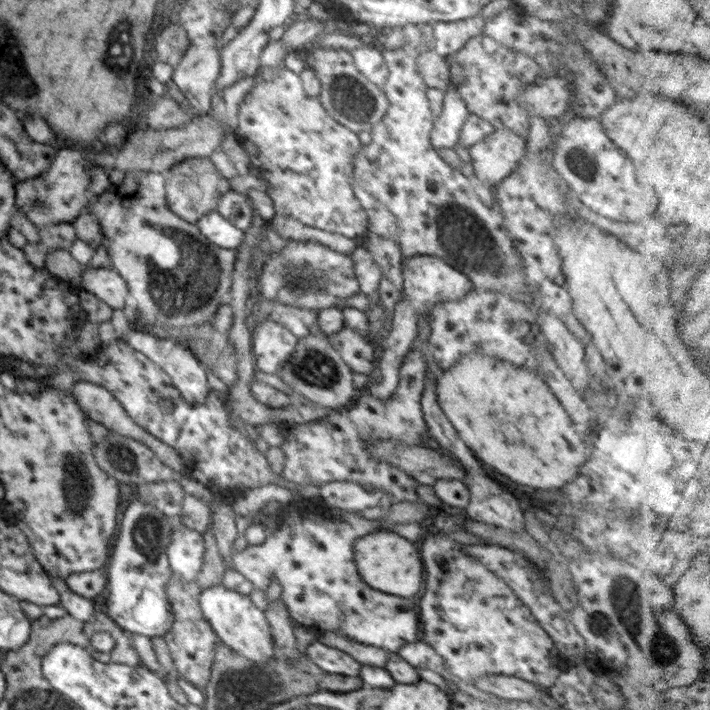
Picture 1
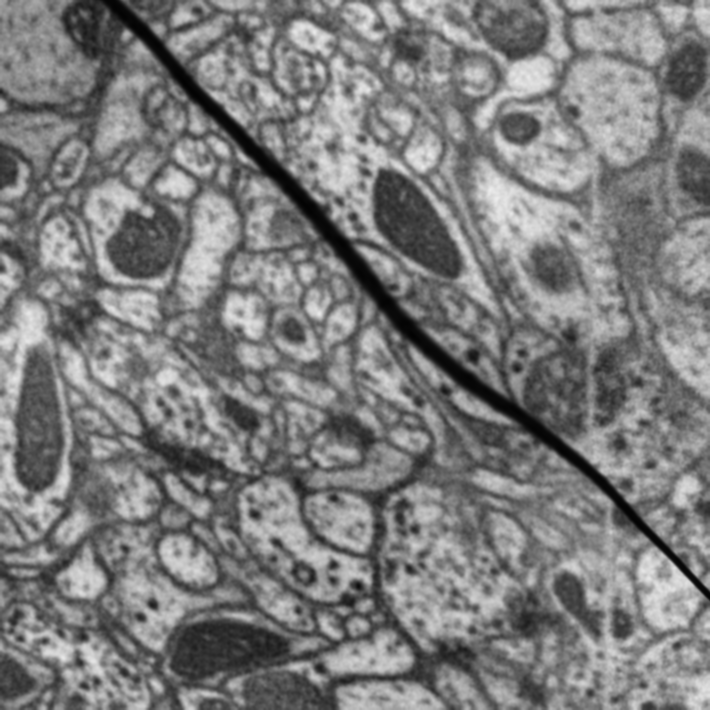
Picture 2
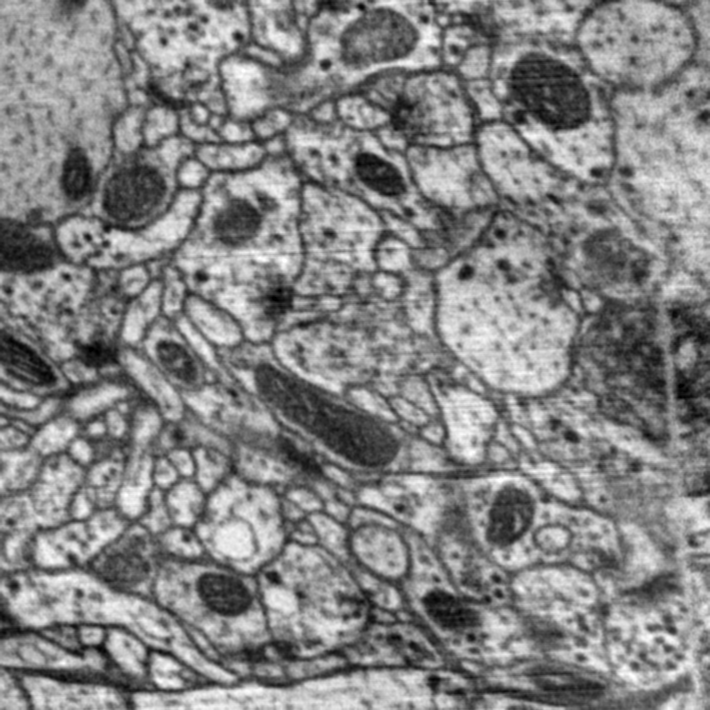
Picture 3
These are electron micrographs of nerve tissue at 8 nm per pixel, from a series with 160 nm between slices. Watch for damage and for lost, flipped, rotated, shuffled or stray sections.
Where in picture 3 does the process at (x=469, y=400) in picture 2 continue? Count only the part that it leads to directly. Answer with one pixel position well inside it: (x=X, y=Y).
(x=499, y=310)

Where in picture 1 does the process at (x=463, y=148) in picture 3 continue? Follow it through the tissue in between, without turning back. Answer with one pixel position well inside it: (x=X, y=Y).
(x=494, y=159)

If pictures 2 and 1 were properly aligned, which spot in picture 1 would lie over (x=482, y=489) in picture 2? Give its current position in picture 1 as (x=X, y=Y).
(x=515, y=536)

